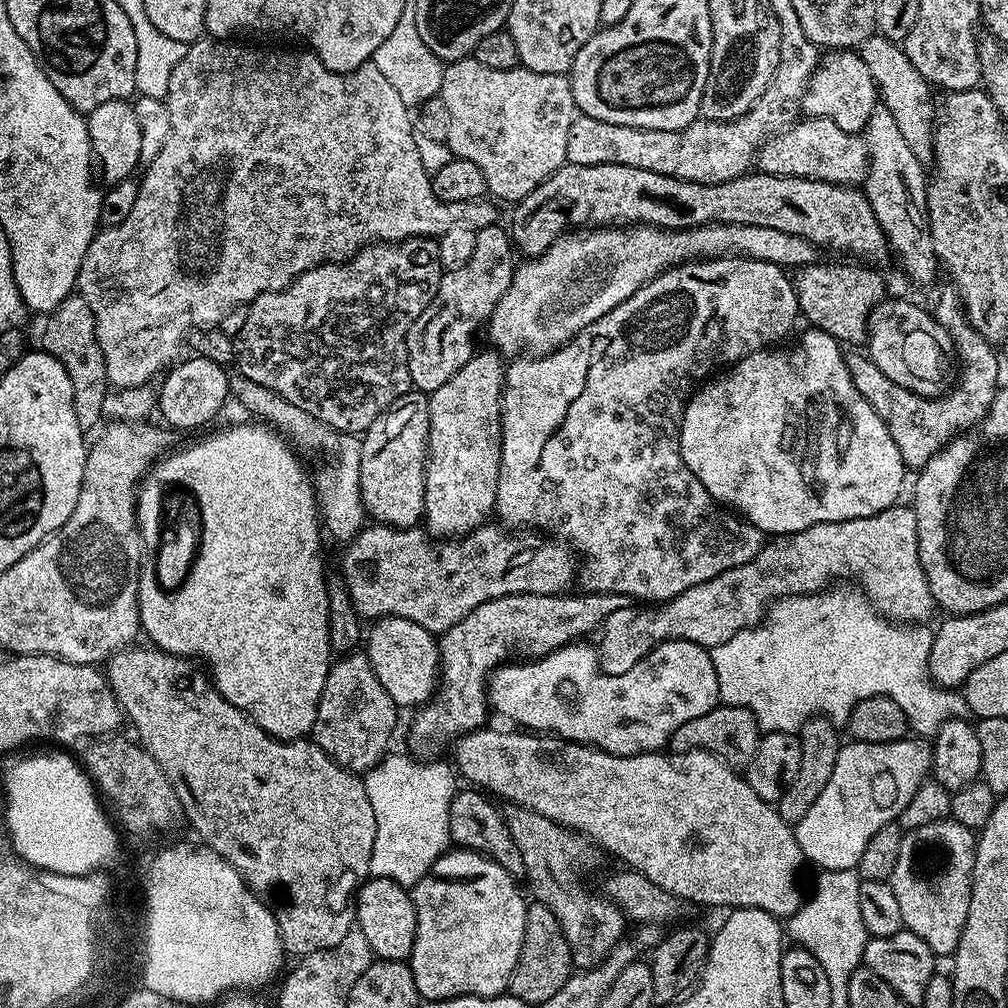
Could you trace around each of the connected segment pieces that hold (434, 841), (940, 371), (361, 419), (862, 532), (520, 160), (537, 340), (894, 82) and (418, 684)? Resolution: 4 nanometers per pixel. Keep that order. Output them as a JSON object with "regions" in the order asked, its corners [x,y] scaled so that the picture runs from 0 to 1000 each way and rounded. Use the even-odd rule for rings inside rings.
{"regions":[[[[382,749],[377,757],[359,770],[363,780],[363,792],[367,792],[367,800],[371,800],[373,813],[371,843],[367,847],[365,864],[369,869],[378,869],[391,874],[392,877],[408,879],[423,868],[427,859],[431,859],[431,855],[439,845],[445,844],[446,796],[454,785],[452,779],[454,767],[447,757],[421,758],[425,756],[418,756],[408,749],[405,749],[406,751],[389,749]]],[[[874,298],[861,316],[859,352],[883,379],[912,393],[933,395],[946,381],[946,333],[922,310],[901,298]]],[[[409,234],[405,238],[396,240],[374,240],[357,247],[352,254],[344,260],[322,260],[313,263],[313,266],[304,268],[299,274],[295,274],[290,281],[285,282],[275,290],[261,290],[256,296],[252,296],[245,303],[244,320],[240,322],[238,332],[233,334],[233,364],[237,372],[246,377],[256,379],[268,387],[272,387],[284,399],[292,399],[300,407],[312,411],[321,421],[324,421],[331,429],[342,431],[360,431],[381,408],[384,407],[393,396],[403,391],[409,385],[407,375],[407,363],[405,362],[405,328],[409,320],[423,308],[423,304],[431,296],[431,292],[437,283],[438,267],[435,256],[435,241],[432,237],[423,234]]],[[[886,502],[859,514],[815,518],[779,532],[766,532],[744,558],[716,565],[716,569],[677,585],[677,589],[658,596],[654,602],[624,601],[611,605],[594,628],[596,664],[604,671],[621,669],[646,643],[662,635],[684,635],[708,644],[716,637],[724,637],[728,629],[749,623],[770,596],[779,591],[815,587],[826,577],[848,577],[864,595],[865,602],[886,617],[921,617],[930,598],[913,557],[909,509],[904,503],[893,503]]],[[[461,58],[449,60],[441,66],[436,94],[438,101],[442,101],[442,109],[446,109],[448,118],[442,140],[444,147],[451,158],[470,161],[470,165],[478,169],[484,190],[493,199],[520,198],[562,162],[562,140],[565,137],[565,125],[573,114],[567,80],[563,74],[534,73],[519,65],[501,71],[486,69],[486,65],[478,65],[471,58]]],[[[647,222],[626,224],[591,224],[586,228],[564,228],[555,234],[536,254],[529,254],[513,261],[502,292],[490,304],[482,318],[487,344],[497,354],[512,355],[517,351],[543,351],[568,337],[575,328],[597,315],[609,304],[621,300],[638,282],[655,273],[660,266],[682,262],[691,256],[713,256],[735,253],[744,258],[759,258],[779,268],[793,268],[811,261],[811,243],[798,234],[780,232],[780,228],[768,228],[760,224],[736,224],[735,222],[694,222],[691,226],[660,228]]],[[[867,34],[852,49],[855,62],[863,65],[863,73],[869,82],[869,89],[876,104],[887,113],[891,121],[891,129],[903,144],[903,149],[914,161],[920,160],[925,153],[925,137],[927,134],[927,120],[931,115],[931,103],[925,100],[926,84],[922,83],[911,69],[907,69],[907,62],[897,53],[896,47],[888,40],[881,40],[872,34]]],[[[379,611],[372,616],[369,624],[363,627],[363,650],[375,677],[379,677],[379,685],[391,692],[391,696],[398,703],[416,703],[425,697],[435,686],[435,672],[437,670],[437,641],[434,632],[425,627],[415,617],[407,617],[403,613],[394,611]]]]}

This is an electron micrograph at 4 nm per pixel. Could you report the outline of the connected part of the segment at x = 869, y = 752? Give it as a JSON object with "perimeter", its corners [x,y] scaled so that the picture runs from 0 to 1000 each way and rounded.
{"perimeter":[[[898,732],[882,738],[838,737],[819,784],[800,804],[800,812],[788,818],[795,850],[818,865],[848,862],[859,835],[875,819],[892,814],[895,804],[922,773],[924,764],[925,738],[917,732]]]}

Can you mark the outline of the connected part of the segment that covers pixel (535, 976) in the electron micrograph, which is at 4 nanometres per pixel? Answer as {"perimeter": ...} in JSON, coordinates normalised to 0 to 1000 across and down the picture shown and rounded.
{"perimeter":[[[535,895],[525,896],[518,942],[514,946],[508,969],[504,972],[503,983],[526,998],[535,998],[542,994],[542,990],[554,986],[554,982],[563,973],[568,963],[567,943],[562,935],[562,927],[558,927],[558,919],[554,919],[554,911],[546,907],[542,898]]]}

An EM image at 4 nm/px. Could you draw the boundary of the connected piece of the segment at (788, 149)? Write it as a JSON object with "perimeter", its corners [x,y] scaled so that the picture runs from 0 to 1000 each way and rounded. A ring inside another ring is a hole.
{"perimeter":[[[808,115],[795,118],[777,131],[762,136],[752,152],[752,167],[765,175],[787,175],[853,185],[861,178],[861,146],[856,134],[835,129],[835,125],[823,117]]]}

